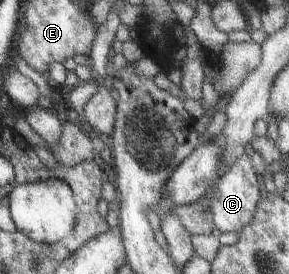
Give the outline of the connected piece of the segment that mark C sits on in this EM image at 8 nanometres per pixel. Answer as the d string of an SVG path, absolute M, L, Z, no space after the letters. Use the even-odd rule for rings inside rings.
M245 154L241 155L234 163L219 177L215 184L212 196L210 197L209 208L212 214L212 223L220 232L239 232L246 224L249 224L258 202L259 182L252 172L250 158Z

